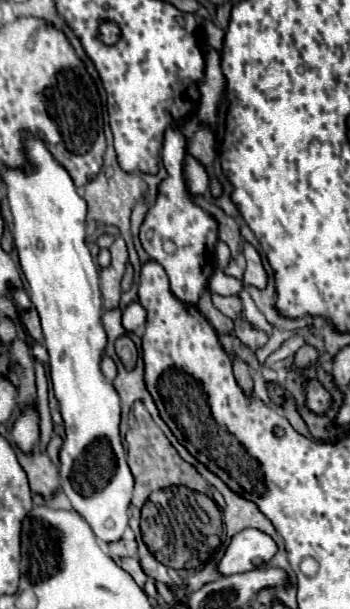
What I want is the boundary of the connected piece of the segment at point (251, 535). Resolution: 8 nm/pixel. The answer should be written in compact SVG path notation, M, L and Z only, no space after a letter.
M244 529L236 533L222 557L218 571L222 575L244 573L268 563L278 551L276 541L256 529Z

